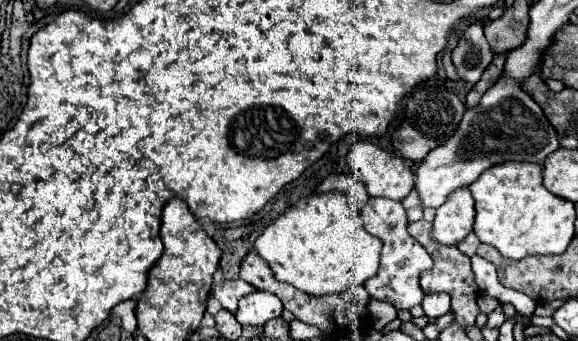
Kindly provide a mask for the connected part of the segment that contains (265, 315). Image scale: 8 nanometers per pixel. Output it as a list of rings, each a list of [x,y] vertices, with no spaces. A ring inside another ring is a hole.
[[[253,291],[239,299],[237,321],[241,325],[265,325],[269,319],[279,317],[283,311],[281,301],[269,291]]]

